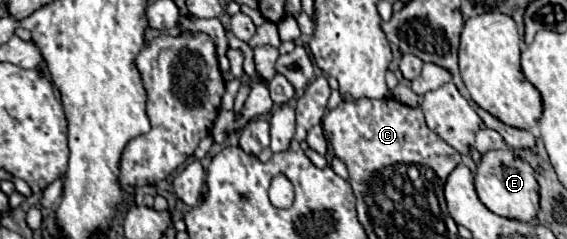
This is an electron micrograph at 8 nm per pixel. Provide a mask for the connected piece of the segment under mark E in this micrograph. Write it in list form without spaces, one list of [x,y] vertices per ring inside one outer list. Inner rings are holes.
[[[489,150],[481,156],[475,170],[475,190],[479,200],[495,214],[531,222],[539,210],[539,184],[535,170],[513,150]]]

